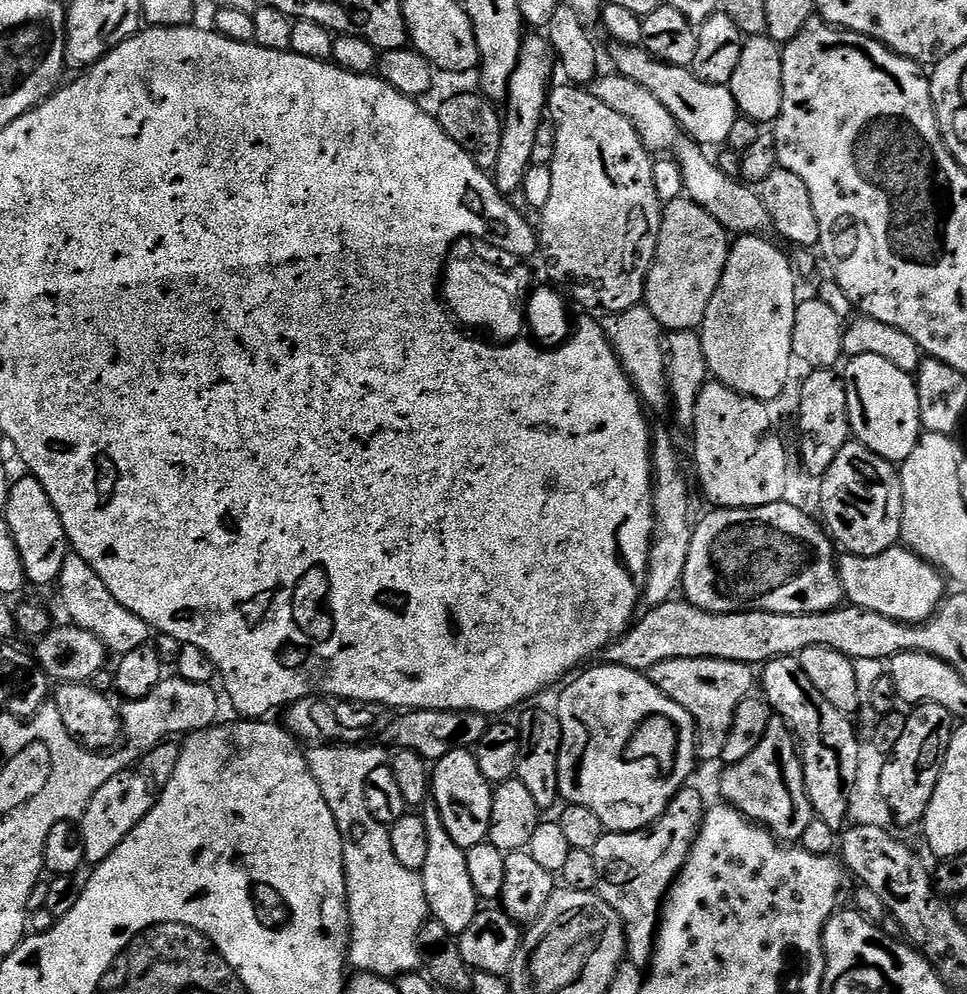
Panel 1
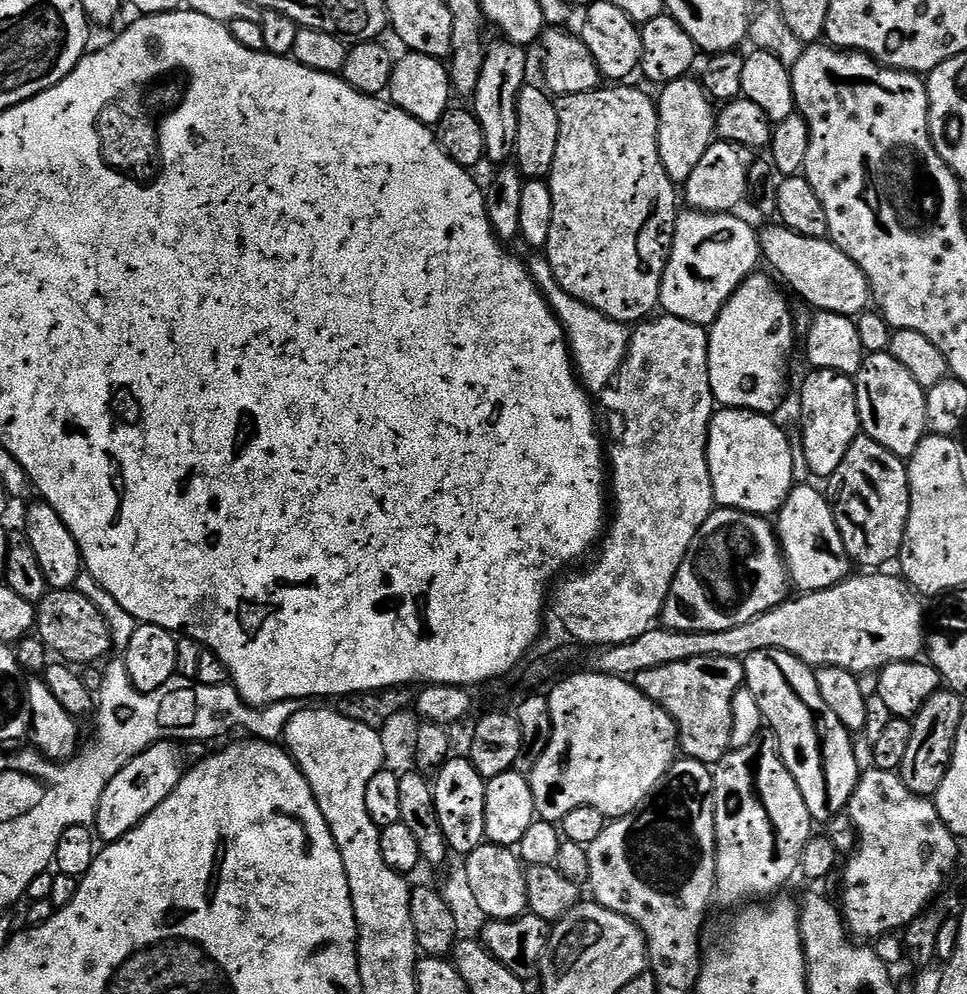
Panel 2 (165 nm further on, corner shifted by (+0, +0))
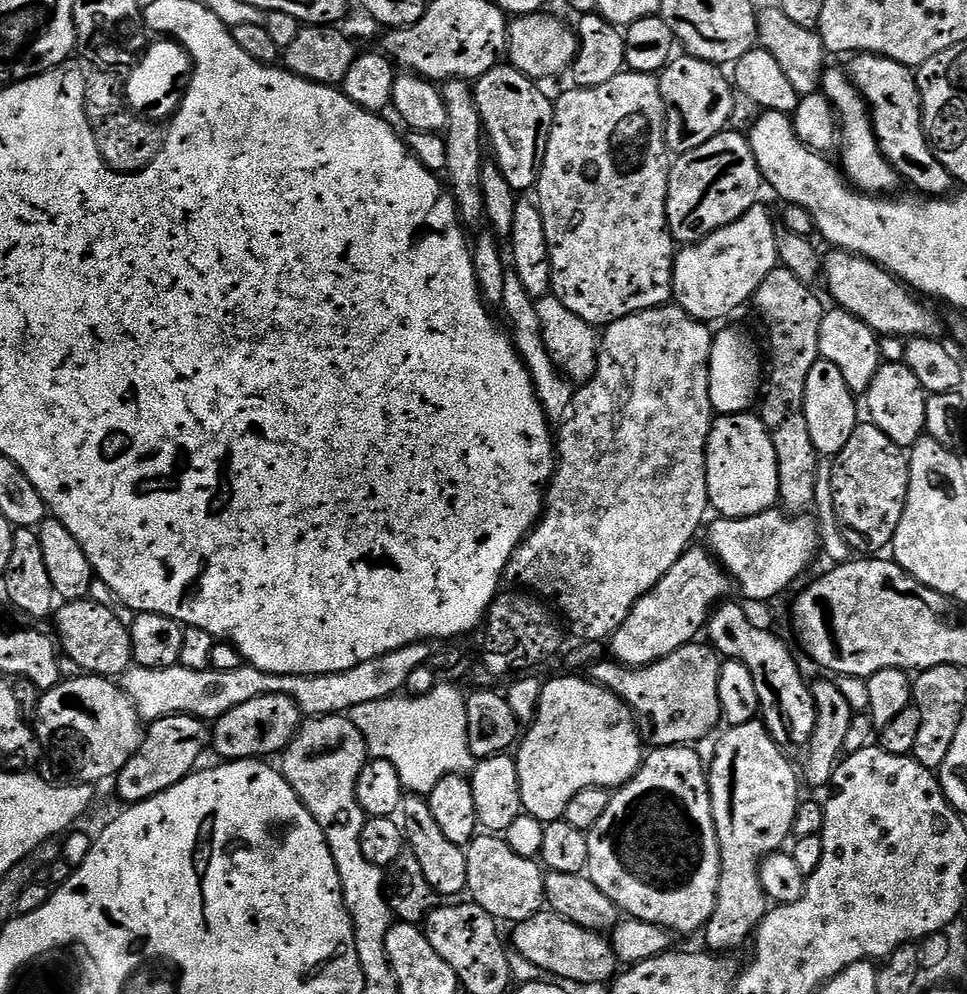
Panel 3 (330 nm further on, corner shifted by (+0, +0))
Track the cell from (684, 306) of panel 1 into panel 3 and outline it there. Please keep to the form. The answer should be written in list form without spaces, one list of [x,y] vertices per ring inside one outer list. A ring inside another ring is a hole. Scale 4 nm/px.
[[[758,202],[742,218],[738,218],[730,226],[710,234],[705,240],[696,244],[681,247],[676,254],[676,265],[672,271],[672,294],[675,303],[686,314],[696,320],[713,322],[724,320],[735,308],[740,308],[744,303],[755,297],[758,286],[778,266],[776,258],[776,229],[777,221],[772,221],[772,216],[763,208],[763,203]]]

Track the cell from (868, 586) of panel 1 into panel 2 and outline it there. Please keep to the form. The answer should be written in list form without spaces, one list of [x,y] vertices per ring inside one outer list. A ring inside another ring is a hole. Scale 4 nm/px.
[[[797,483],[774,516],[774,531],[780,541],[788,579],[791,587],[801,593],[829,588],[845,579],[850,572],[848,552],[840,537],[836,519],[832,517],[829,497],[821,489],[820,492],[808,484]]]

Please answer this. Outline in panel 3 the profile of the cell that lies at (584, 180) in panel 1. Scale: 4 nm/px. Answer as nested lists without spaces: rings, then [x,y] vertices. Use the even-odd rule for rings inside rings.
[[[625,70],[619,72],[614,78],[610,78],[610,82],[605,82],[603,86],[594,86],[593,88],[577,88],[569,87],[569,92],[564,92],[560,97],[555,97],[554,111],[552,114],[552,129],[550,130],[550,138],[546,142],[546,158],[542,162],[542,170],[540,171],[540,180],[534,189],[535,195],[540,195],[538,199],[538,207],[542,214],[542,226],[546,226],[546,246],[550,250],[550,266],[552,267],[552,291],[551,295],[556,296],[562,302],[562,306],[566,306],[566,310],[570,310],[574,314],[578,314],[578,318],[582,318],[586,322],[597,326],[607,326],[613,324],[615,320],[626,318],[630,314],[638,314],[645,312],[651,308],[665,307],[673,299],[672,294],[672,271],[676,265],[677,245],[672,238],[672,232],[668,228],[668,215],[666,214],[666,198],[668,197],[668,169],[670,167],[670,153],[668,151],[668,143],[666,142],[666,130],[664,129],[664,99],[662,98],[662,90],[660,89],[659,79],[651,72],[634,72]]]

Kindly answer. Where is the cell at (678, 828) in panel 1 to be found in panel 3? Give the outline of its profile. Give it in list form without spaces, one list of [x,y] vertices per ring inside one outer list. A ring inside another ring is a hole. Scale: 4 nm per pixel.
[[[681,746],[678,748],[653,747],[644,757],[644,763],[637,770],[636,775],[622,788],[612,792],[612,801],[606,808],[606,814],[598,818],[598,822],[587,833],[588,838],[588,866],[586,875],[594,882],[608,898],[613,900],[631,919],[645,920],[651,924],[657,924],[659,928],[669,933],[675,932],[696,932],[707,925],[709,918],[714,914],[718,902],[720,890],[720,842],[716,833],[716,823],[712,813],[712,795],[708,789],[708,772],[706,764],[700,761],[697,749],[692,746]]]

